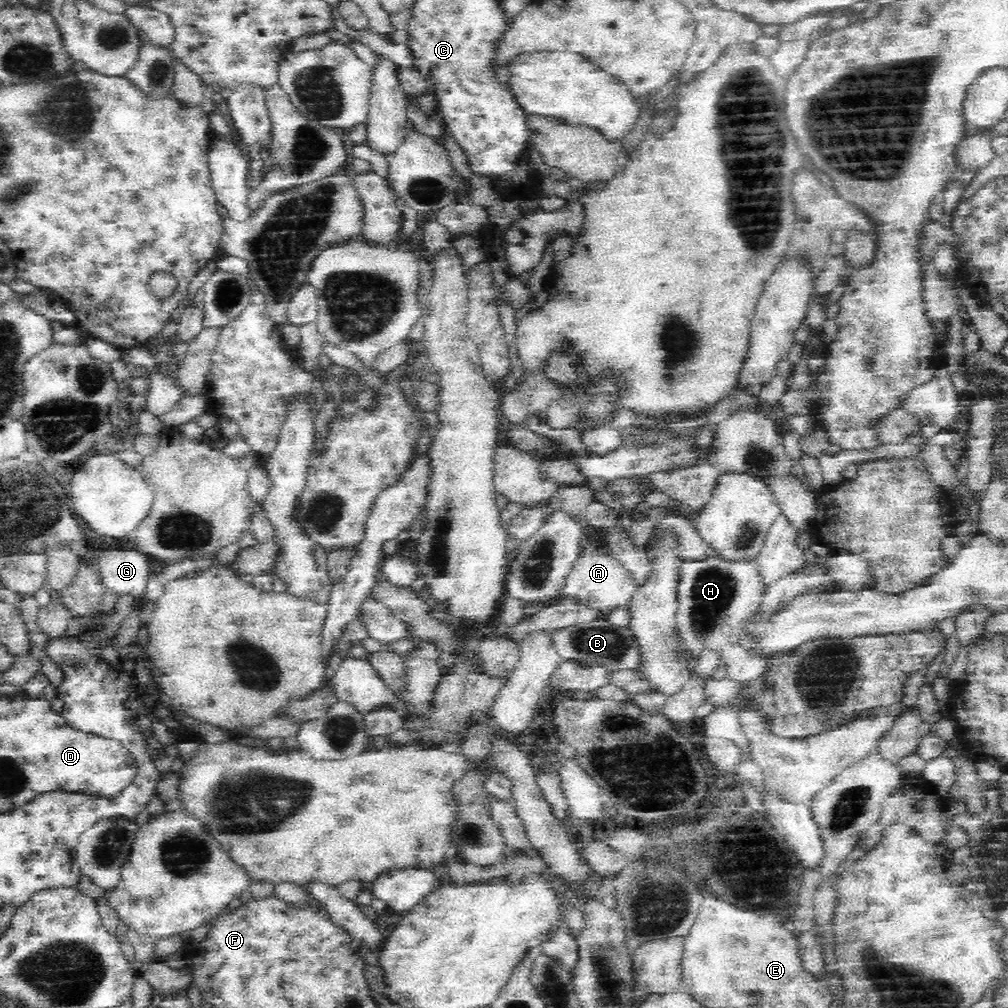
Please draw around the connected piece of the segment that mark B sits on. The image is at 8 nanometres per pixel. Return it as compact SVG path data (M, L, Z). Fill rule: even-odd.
M599 619L578 626L560 628L553 632L552 639L558 649L561 659L574 658L583 664L600 664L612 671L637 670L645 666L643 655L640 653L640 644L635 633L628 628L617 628L610 625L607 620Z

